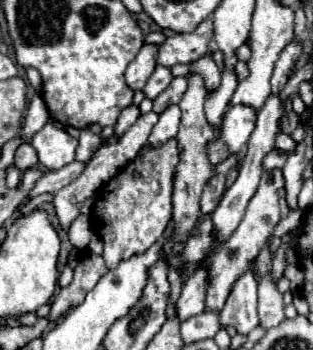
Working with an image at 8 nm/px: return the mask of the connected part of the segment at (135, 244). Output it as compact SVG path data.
M169 139L159 147L145 145L139 155L113 177L95 201L91 219L103 239L103 259L107 269L117 267L121 259L147 251L167 229L173 215L173 179L181 157L177 139Z

